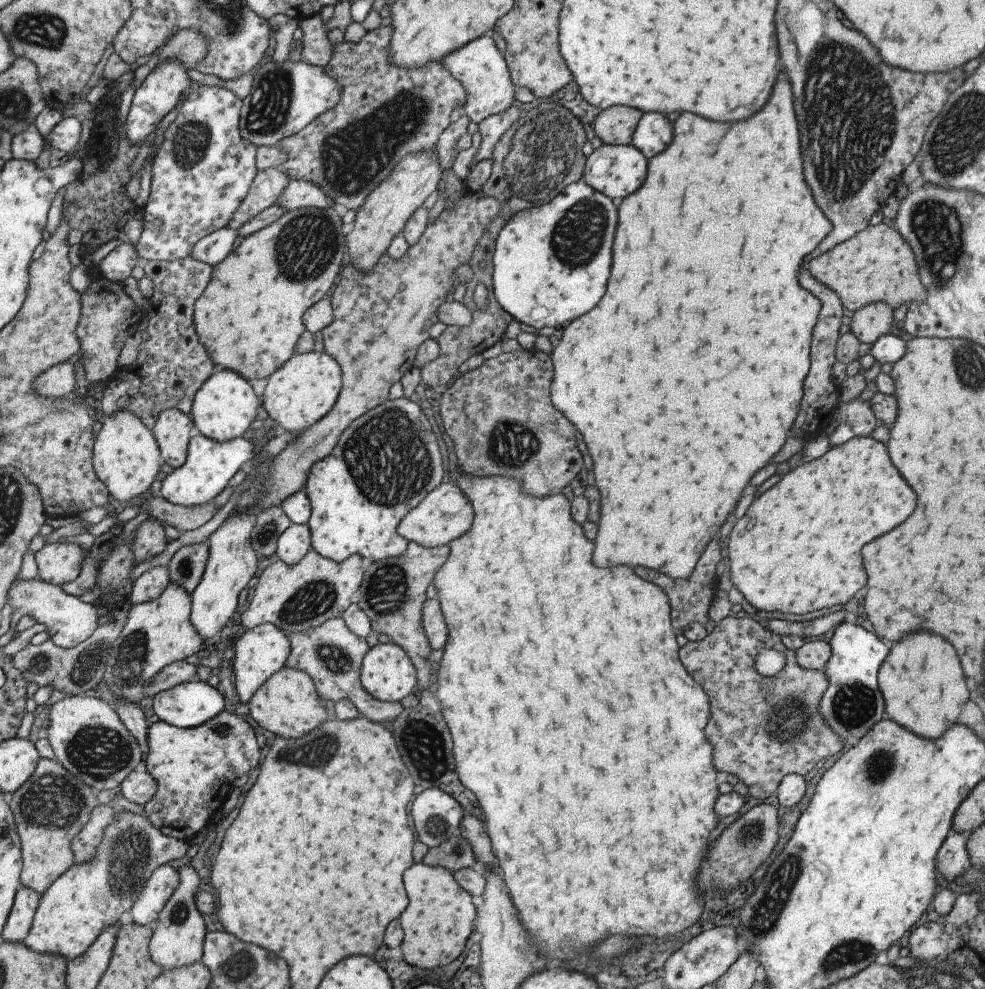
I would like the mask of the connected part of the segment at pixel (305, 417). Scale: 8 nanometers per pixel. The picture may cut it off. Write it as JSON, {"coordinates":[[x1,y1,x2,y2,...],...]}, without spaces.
{"coordinates":[[308,352,289,358,268,377,263,389,262,409,283,431,301,433,316,424,333,408,341,392,341,372,337,362,323,352]]}

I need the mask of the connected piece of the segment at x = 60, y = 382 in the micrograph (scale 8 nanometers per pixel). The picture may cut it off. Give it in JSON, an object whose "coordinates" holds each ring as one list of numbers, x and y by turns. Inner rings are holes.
{"coordinates":[[64,361,57,363,51,368,41,372,33,380,33,392,43,398,62,398,65,395,72,394,75,385,75,375,73,364]]}

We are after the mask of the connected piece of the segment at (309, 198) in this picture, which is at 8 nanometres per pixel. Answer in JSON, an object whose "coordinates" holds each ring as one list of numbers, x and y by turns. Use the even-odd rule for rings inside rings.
{"coordinates":[[290,180,287,186,283,188,285,192,281,192,281,196,277,196,277,206,291,211,297,208,317,208,317,210,325,210,325,208,336,208,333,200,329,200,325,196,325,190,321,192,317,186,313,186,306,181]]}

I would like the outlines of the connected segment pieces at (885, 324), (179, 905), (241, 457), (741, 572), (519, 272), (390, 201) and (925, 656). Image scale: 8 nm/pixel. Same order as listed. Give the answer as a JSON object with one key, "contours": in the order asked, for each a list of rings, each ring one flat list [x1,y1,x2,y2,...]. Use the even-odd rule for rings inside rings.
{"contours":[[[875,302,855,310,849,328,858,343,871,346,879,336,891,332,889,330,891,324,893,324,893,310,883,302]],[[181,866,176,871,179,876,179,884,165,902,163,910,159,912,152,926,151,937,148,943,148,954,153,964,157,964,162,970,173,970,181,966,189,966,193,962,199,962,202,958,202,948,206,932,201,913,198,912,193,898,195,892,200,890,200,879,191,866]],[[194,432,187,446,185,461,161,480,159,496,178,507,191,507,210,502,227,486,239,469,244,468,255,458,255,452,257,446,251,444,251,438,245,440,239,436,227,442,217,442]],[[871,437,851,438,851,440,845,442,845,444,841,444,841,446,830,448,823,456,819,456,819,458,807,462,807,464,801,464,801,466,793,468,775,486,771,486,767,492,763,492,761,496,757,496,749,504,745,516,735,522,735,526,731,528,729,538,727,538,727,558,729,560,731,583,743,595,745,601,758,611,775,611,783,614,803,615,837,604,844,605,859,588,865,586,865,570,861,568,861,558,859,558,861,546,867,540,873,540,879,534,883,534,889,528,893,528,899,522,903,522,913,512,913,508,915,508,915,494,913,494,913,490,909,486,905,486,903,478,899,476,899,472,889,462,887,452,885,452,885,446,881,442,873,440]],[[580,179,565,186,549,202,513,214,499,230,493,250,491,286,497,304,518,323,546,332,589,312,605,292,611,266,611,240,615,230,615,206,611,200]],[[431,150,405,156,395,164,393,172,365,198,361,207,356,209,353,229,344,236,349,262,355,270,373,270,379,256,387,252,389,242,402,232,407,218,423,205,431,192,438,189,440,171,437,158,437,153]],[[927,630,909,632,901,640,888,644,888,648,877,672,877,685,885,700,887,716,917,736,941,736,943,726,949,728,957,722,961,706,969,696,955,650,941,636]]]}

